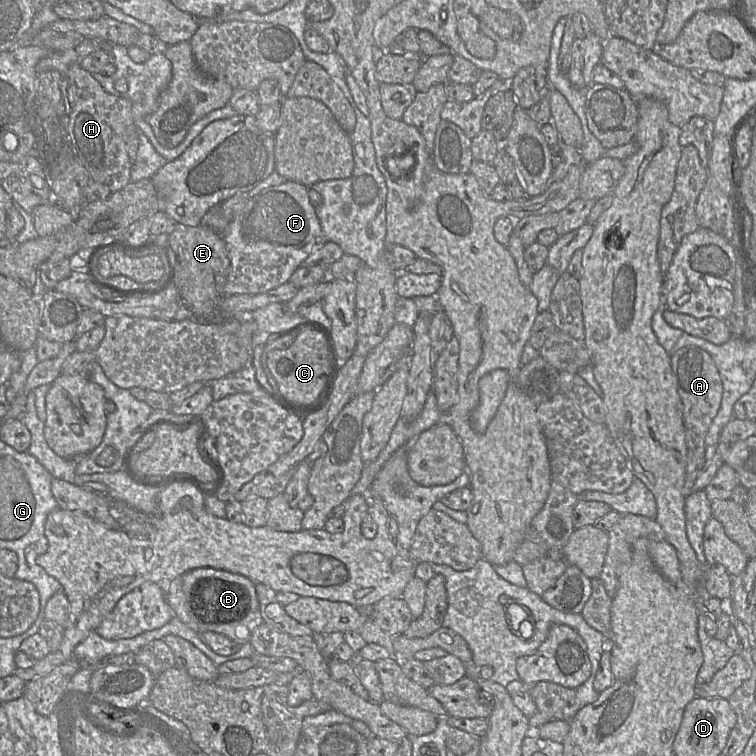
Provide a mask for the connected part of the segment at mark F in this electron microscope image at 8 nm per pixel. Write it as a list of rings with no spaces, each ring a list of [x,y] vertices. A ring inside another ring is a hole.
[[[294,181],[268,187],[249,198],[241,213],[234,217],[221,234],[226,242],[230,271],[224,285],[224,296],[266,293],[290,281],[291,275],[303,261],[327,240],[322,232],[316,208],[311,204],[308,187]]]

